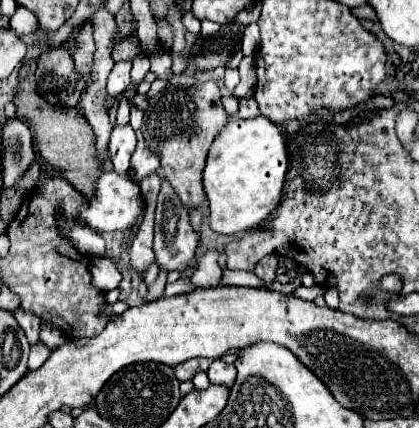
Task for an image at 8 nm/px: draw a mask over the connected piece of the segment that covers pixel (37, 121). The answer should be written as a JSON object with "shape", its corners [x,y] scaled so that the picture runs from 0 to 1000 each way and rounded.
{"shape":[[[76,175],[48,189],[43,217],[38,217],[38,250],[43,250],[38,269],[48,278],[72,283],[72,301],[76,301],[76,315],[86,325],[86,343],[95,357],[100,400],[119,409],[134,404],[138,414],[162,418],[200,460],[224,460],[224,423],[243,409],[243,395],[239,395],[224,306],[215,287],[205,283],[205,273],[196,269],[196,259],[186,250],[167,250],[167,255],[134,250],[105,236],[86,217],[86,194]]]}

